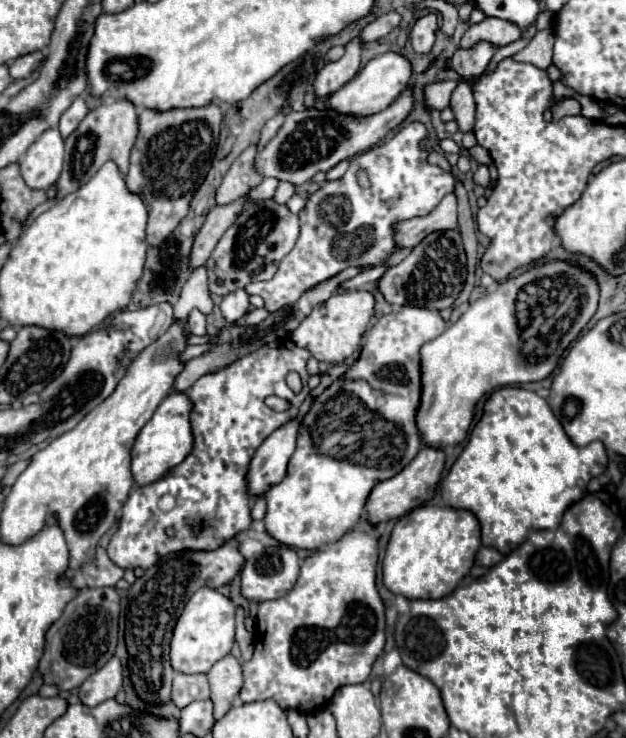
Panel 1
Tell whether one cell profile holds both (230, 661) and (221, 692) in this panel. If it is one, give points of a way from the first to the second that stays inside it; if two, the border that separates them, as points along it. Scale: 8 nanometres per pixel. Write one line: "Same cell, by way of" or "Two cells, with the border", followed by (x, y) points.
Same cell, by way of (220, 669)

